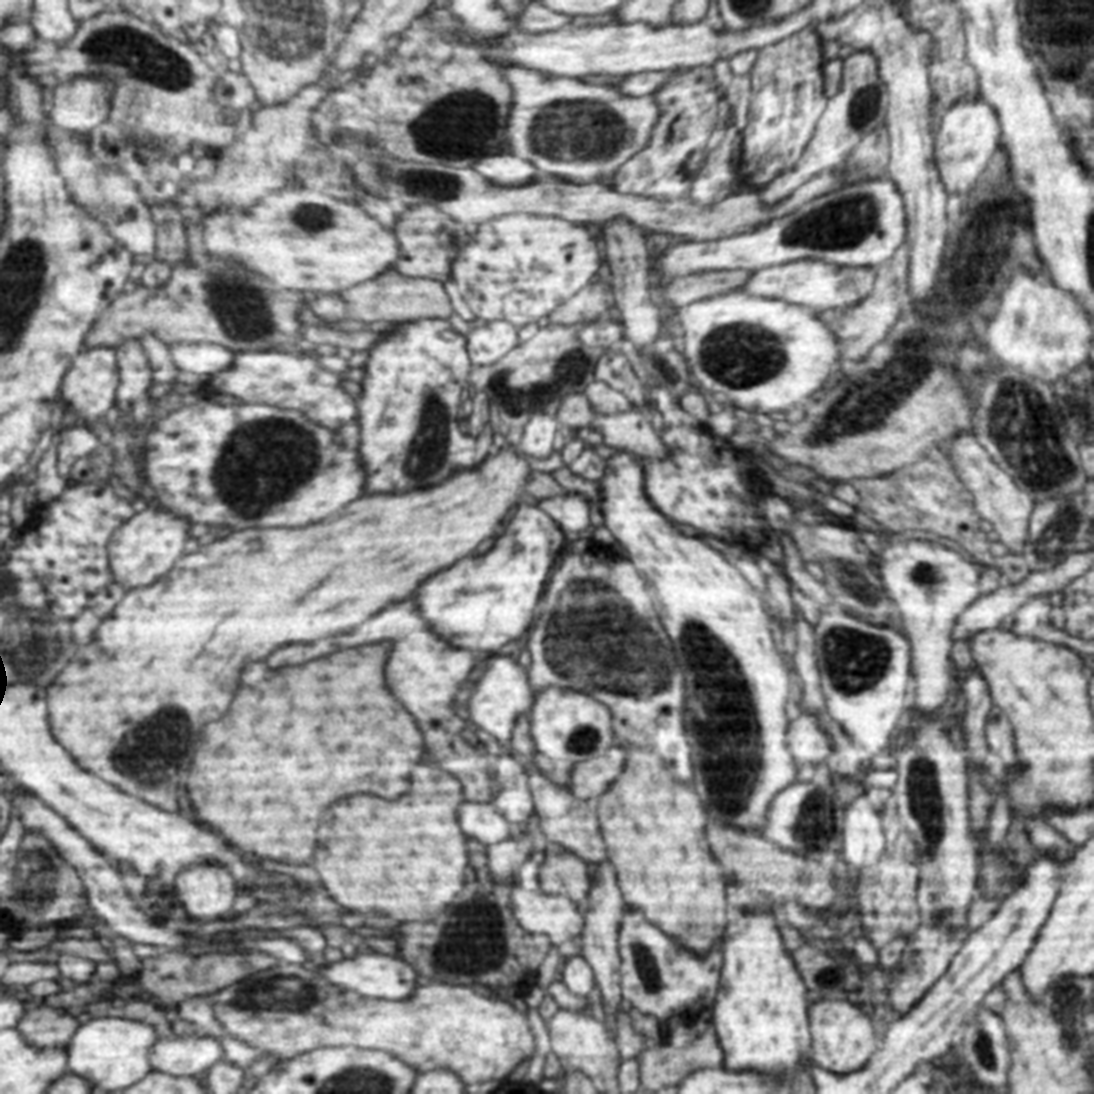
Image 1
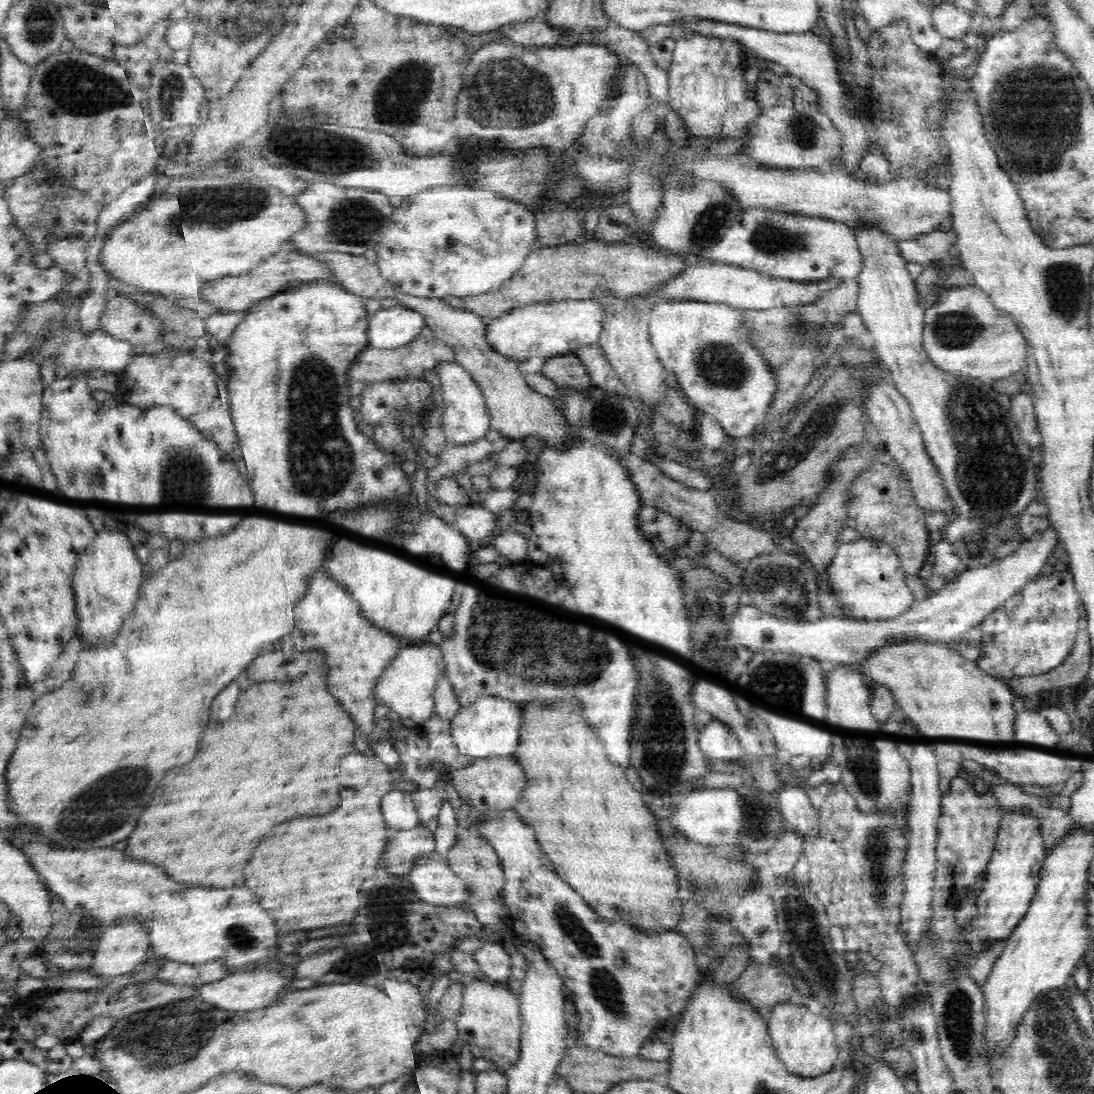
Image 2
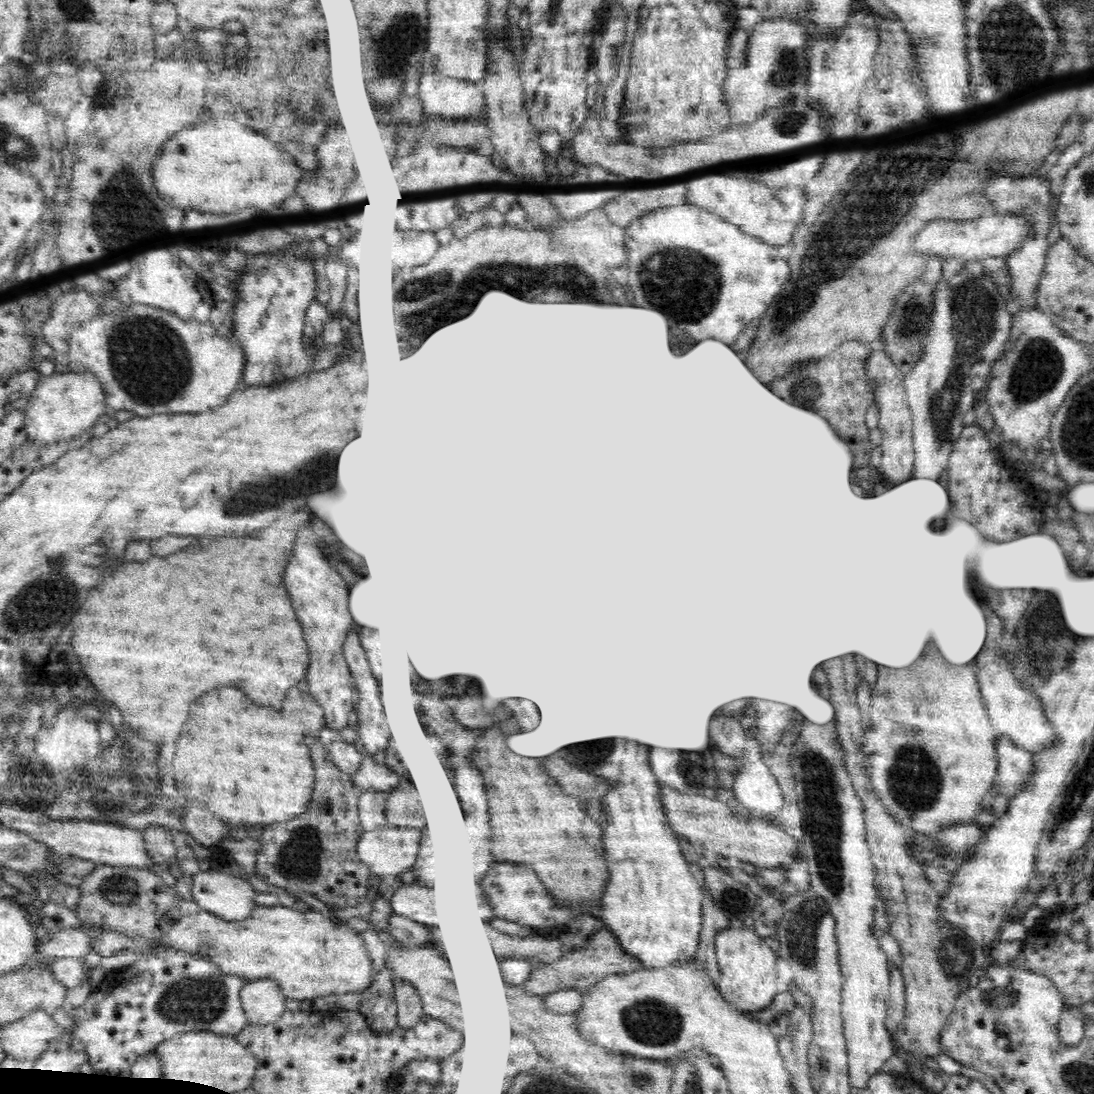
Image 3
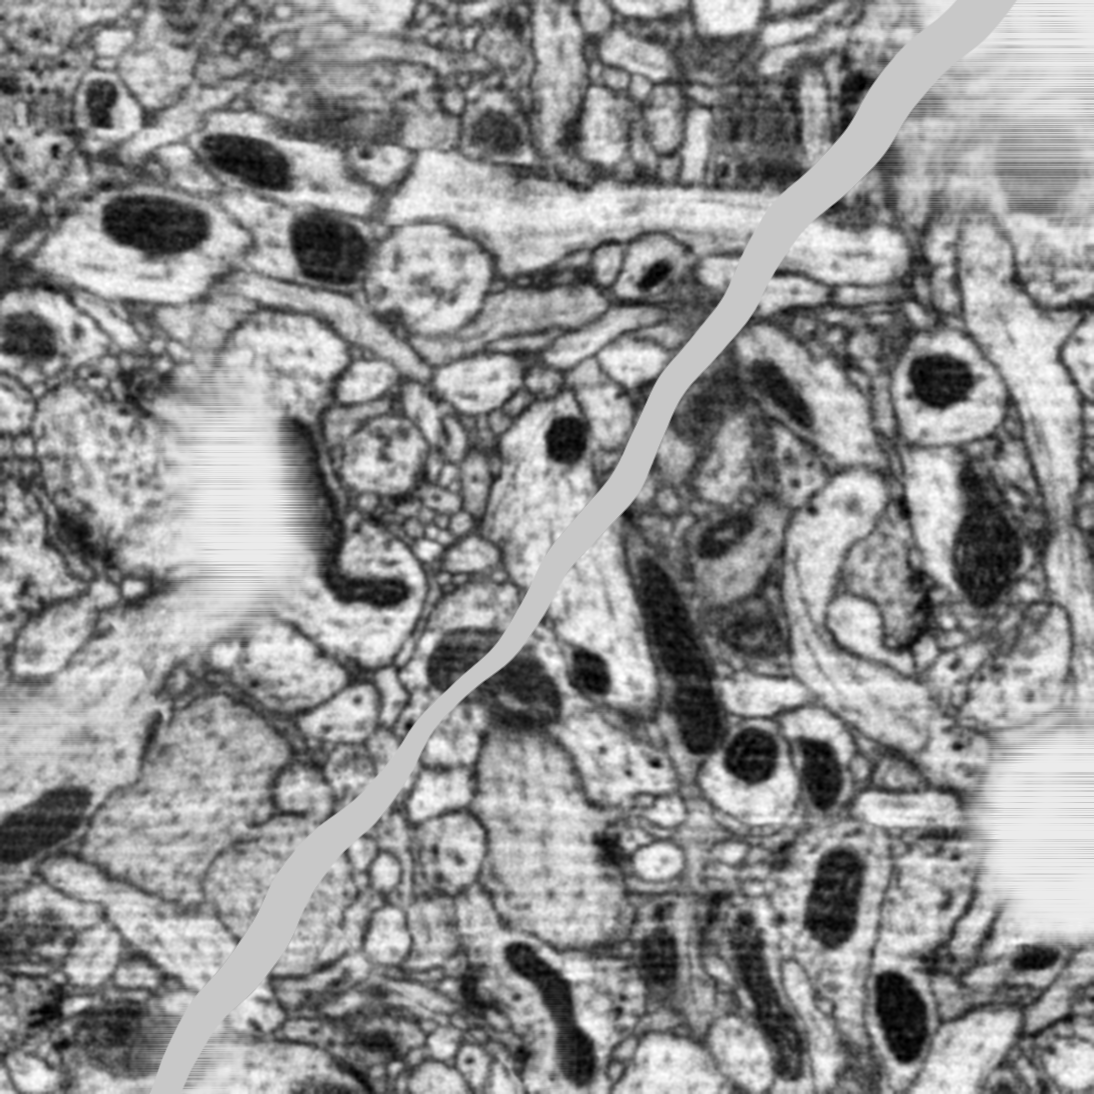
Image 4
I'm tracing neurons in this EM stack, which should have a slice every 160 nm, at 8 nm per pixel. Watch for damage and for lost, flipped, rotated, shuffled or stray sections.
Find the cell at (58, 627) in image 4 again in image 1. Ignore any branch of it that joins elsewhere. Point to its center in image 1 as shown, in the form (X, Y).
(145, 548)

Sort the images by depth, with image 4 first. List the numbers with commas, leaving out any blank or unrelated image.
4, 2, 1, 3

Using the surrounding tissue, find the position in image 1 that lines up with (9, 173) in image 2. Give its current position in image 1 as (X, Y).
(65, 144)

